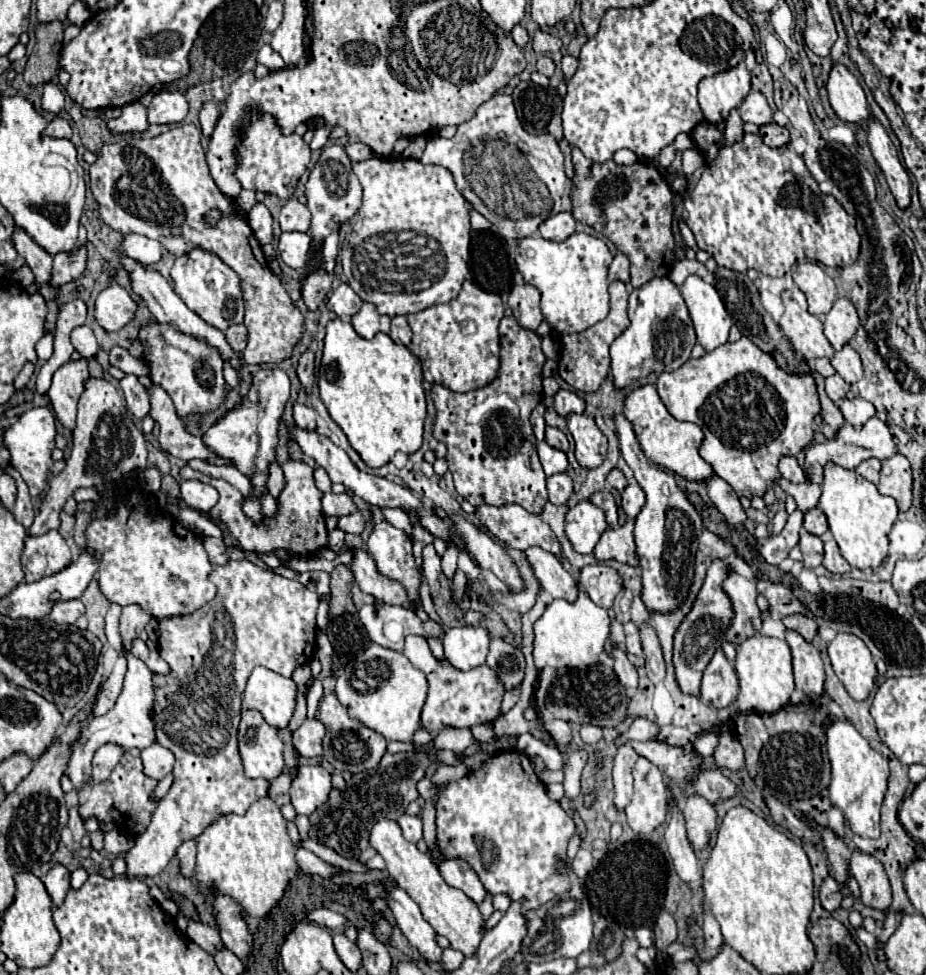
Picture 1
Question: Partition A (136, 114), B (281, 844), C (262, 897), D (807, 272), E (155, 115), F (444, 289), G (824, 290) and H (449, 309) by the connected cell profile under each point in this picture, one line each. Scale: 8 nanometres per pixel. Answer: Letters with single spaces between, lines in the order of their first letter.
A
B C
D G
E
F
H

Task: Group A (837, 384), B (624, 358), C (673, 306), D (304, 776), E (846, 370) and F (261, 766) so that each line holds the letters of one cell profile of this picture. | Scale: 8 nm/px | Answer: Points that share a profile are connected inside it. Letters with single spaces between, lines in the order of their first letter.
A
B C
D
E
F

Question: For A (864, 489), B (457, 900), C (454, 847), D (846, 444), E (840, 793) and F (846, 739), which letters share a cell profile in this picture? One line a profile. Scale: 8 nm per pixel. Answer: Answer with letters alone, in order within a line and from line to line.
A
B
C
D
E F

